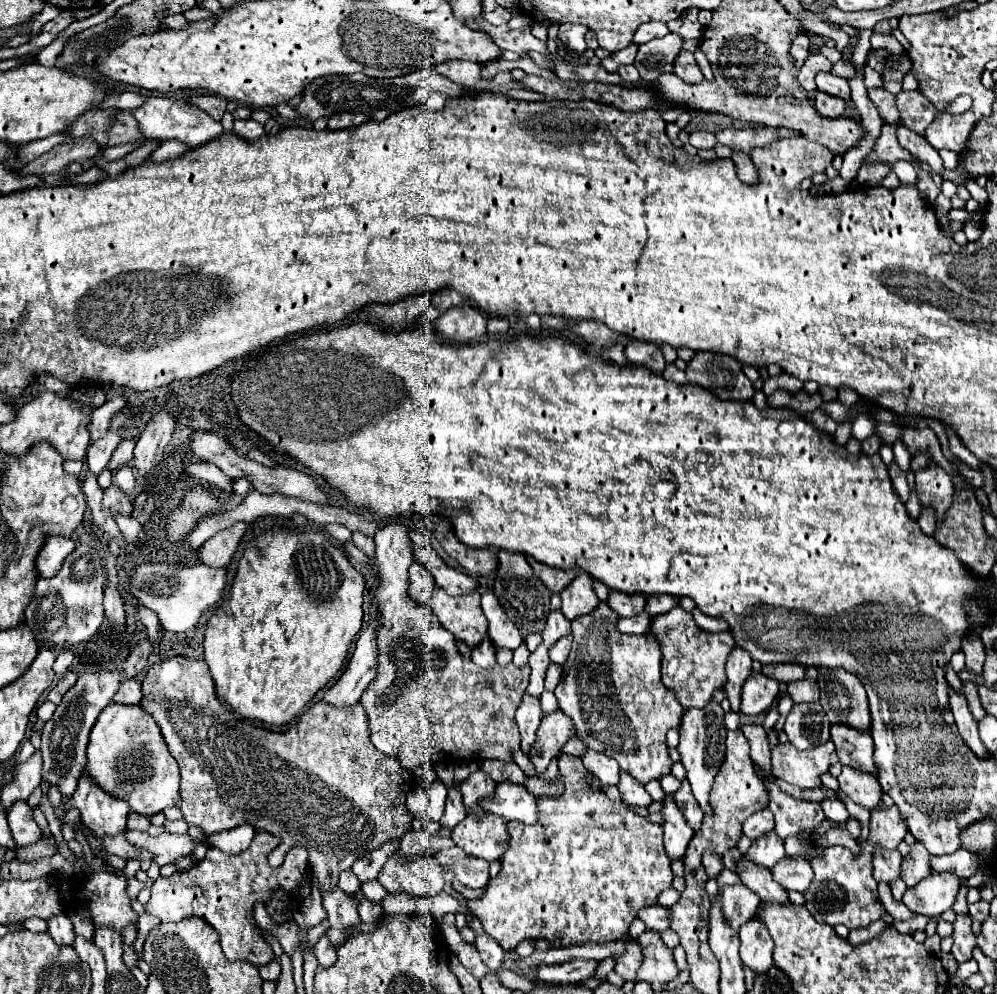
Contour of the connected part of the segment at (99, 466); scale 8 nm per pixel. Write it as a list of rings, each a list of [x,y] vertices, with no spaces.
[[[108,431],[102,439],[98,439],[98,441],[94,441],[94,443],[90,445],[88,455],[86,455],[86,461],[88,461],[88,467],[92,469],[92,473],[98,475],[98,473],[108,465],[110,457],[112,457],[114,449],[120,445],[120,441],[122,441],[120,433]]]

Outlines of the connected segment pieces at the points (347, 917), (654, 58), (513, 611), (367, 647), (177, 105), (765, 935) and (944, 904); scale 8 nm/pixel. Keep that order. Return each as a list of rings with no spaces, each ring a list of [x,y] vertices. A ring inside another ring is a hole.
[[[334,887],[332,891],[324,893],[324,909],[328,913],[328,923],[330,923],[326,937],[334,947],[338,947],[340,943],[348,941],[350,927],[360,925],[356,903],[340,887]]]
[[[668,33],[660,39],[638,45],[634,67],[644,81],[654,81],[662,73],[672,73],[672,63],[682,49],[682,39],[676,33]]]
[[[504,549],[498,551],[498,569],[496,569],[496,581],[494,581],[494,593],[504,607],[506,615],[516,623],[520,633],[526,637],[530,633],[540,633],[544,629],[546,617],[550,613],[550,595],[548,589],[544,589],[544,583],[536,579],[532,573],[530,563],[522,553],[508,553]]]
[[[372,607],[372,619],[368,623],[368,629],[364,629],[364,633],[356,643],[348,669],[342,673],[336,685],[324,693],[324,701],[336,707],[360,701],[364,689],[376,677],[378,669],[378,645],[376,645],[378,629],[380,629],[380,613],[376,607]]]
[[[148,97],[148,101],[142,107],[132,109],[132,115],[136,117],[144,137],[160,137],[164,141],[176,139],[176,141],[186,143],[190,149],[206,145],[208,141],[214,141],[216,137],[224,135],[224,127],[220,121],[216,121],[214,117],[208,117],[208,113],[204,113],[202,109],[196,109],[194,105],[190,105],[182,99]]]
[[[752,917],[748,923],[744,923],[738,931],[740,935],[740,957],[746,967],[750,967],[754,973],[768,973],[772,965],[772,937],[768,929],[764,929],[764,923],[760,917]]]
[[[934,871],[928,877],[924,877],[924,881],[910,887],[904,893],[902,901],[914,913],[938,917],[940,913],[944,913],[946,909],[950,909],[954,905],[960,883],[962,883],[962,879],[956,873]]]

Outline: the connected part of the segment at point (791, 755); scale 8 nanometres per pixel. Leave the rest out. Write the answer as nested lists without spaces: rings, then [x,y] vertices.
[[[832,741],[808,751],[798,751],[790,743],[786,745],[778,743],[772,749],[772,775],[800,789],[822,787],[820,775],[828,771],[832,753],[834,753]]]

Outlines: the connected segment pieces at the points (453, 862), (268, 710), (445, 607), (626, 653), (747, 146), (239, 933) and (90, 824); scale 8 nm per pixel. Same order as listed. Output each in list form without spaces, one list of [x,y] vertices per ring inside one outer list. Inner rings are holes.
[[[458,845],[450,849],[442,849],[436,855],[436,861],[444,867],[448,867],[462,885],[478,889],[484,887],[490,879],[488,875],[488,861],[480,861],[480,857],[468,857]]]
[[[274,529],[268,531],[266,535],[260,535],[252,545],[246,547],[240,563],[238,563],[238,573],[234,577],[234,585],[230,591],[228,601],[224,601],[210,617],[210,621],[205,628],[203,649],[204,661],[210,669],[214,687],[216,687],[216,695],[220,701],[228,703],[238,715],[242,715],[244,719],[250,721],[262,721],[274,727],[286,727],[290,725],[294,719],[298,719],[302,715],[302,711],[306,709],[306,705],[312,701],[312,697],[324,689],[328,685],[328,681],[342,669],[344,659],[350,651],[352,639],[356,637],[356,633],[362,627],[362,593],[364,593],[364,577],[348,563],[346,555],[328,539],[328,535],[320,533],[320,531],[304,531],[304,533],[294,533],[288,529]]]
[[[436,587],[430,605],[438,615],[442,627],[446,627],[458,641],[474,647],[484,639],[488,621],[480,609],[478,589],[476,593],[466,593],[464,597],[452,597],[444,593],[444,589]]]
[[[606,601],[598,603],[598,607],[592,613],[586,613],[584,617],[576,617],[576,621],[572,621],[572,635],[574,635],[574,643],[572,643],[572,651],[568,655],[568,661],[564,665],[564,673],[562,673],[562,681],[558,683],[558,687],[554,689],[554,695],[560,703],[560,709],[574,721],[576,731],[578,731],[578,739],[582,739],[590,749],[604,753],[608,757],[614,757],[620,763],[620,769],[628,771],[630,775],[634,775],[640,783],[648,783],[652,779],[660,779],[662,775],[670,773],[672,769],[672,759],[668,755],[668,745],[666,745],[666,733],[672,727],[678,727],[680,723],[680,715],[684,709],[680,709],[680,703],[676,701],[676,695],[670,689],[664,689],[664,683],[660,681],[660,645],[656,645],[656,637],[650,637],[650,633],[646,635],[628,635],[628,633],[620,633],[616,629],[616,613],[612,613],[612,607],[608,607]]]
[[[746,125],[740,129],[720,129],[716,133],[718,143],[728,145],[730,149],[738,149],[738,151],[750,151],[754,147],[762,147],[768,145],[776,139],[784,139],[784,137],[800,137],[800,133],[796,133],[794,129],[772,129],[766,125]]]
[[[258,831],[252,845],[238,853],[228,855],[214,847],[206,851],[206,857],[198,861],[190,871],[174,873],[172,877],[158,877],[152,885],[152,897],[144,905],[146,913],[156,915],[164,923],[182,921],[184,917],[200,917],[210,923],[218,935],[220,945],[228,961],[248,961],[252,965],[266,965],[274,959],[272,947],[260,933],[254,921],[254,905],[268,903],[274,891],[284,891],[288,897],[300,897],[300,885],[308,873],[308,853],[304,847],[292,847],[280,867],[268,863],[268,855],[280,845],[278,837]]]
[[[80,777],[76,793],[66,804],[67,812],[73,808],[80,811],[82,823],[98,837],[116,837],[126,831],[130,807],[124,801],[102,793],[90,777]]]

